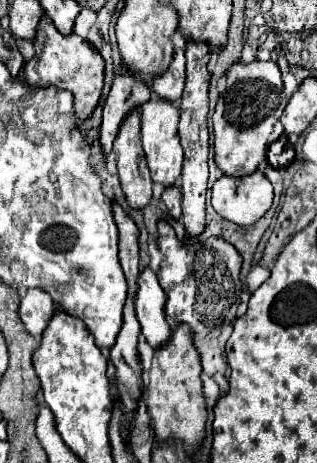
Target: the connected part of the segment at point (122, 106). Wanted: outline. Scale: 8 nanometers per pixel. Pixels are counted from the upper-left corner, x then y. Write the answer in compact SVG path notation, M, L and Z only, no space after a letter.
M124 66L120 72L114 74L112 88L108 92L106 106L104 106L102 128L100 128L100 142L104 146L104 152L110 154L112 142L116 138L118 126L124 120L124 116L132 108L148 102L150 94L152 94L150 86L144 84L142 80L136 80L136 76L132 76L132 72L124 72Z

